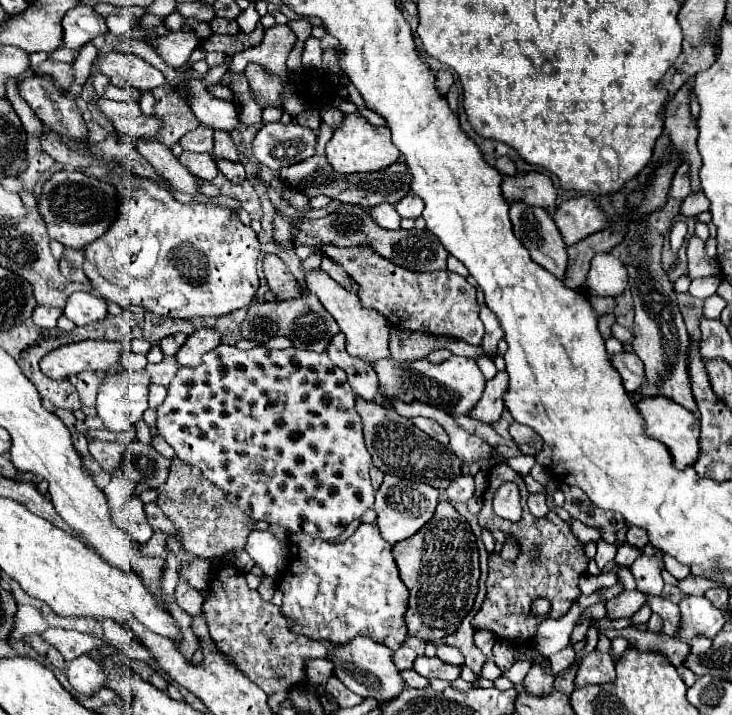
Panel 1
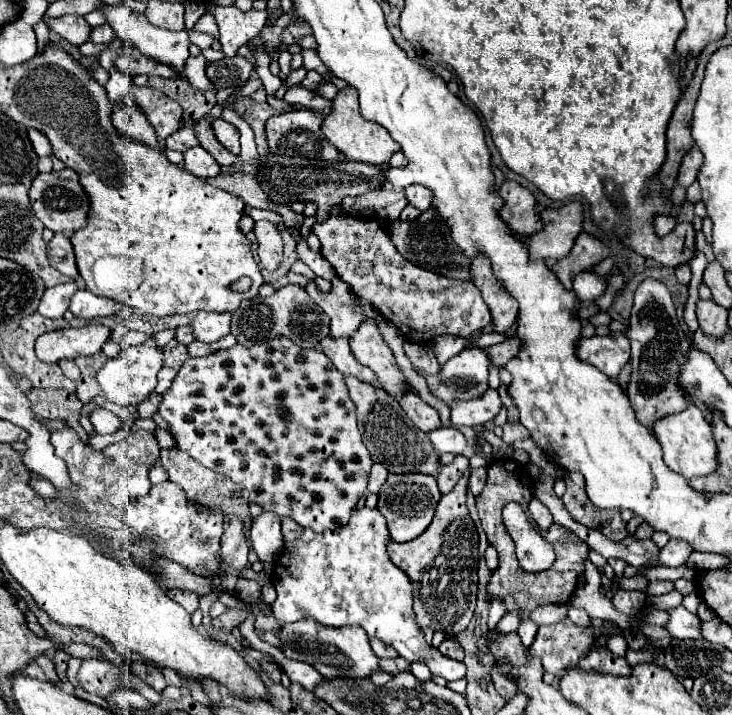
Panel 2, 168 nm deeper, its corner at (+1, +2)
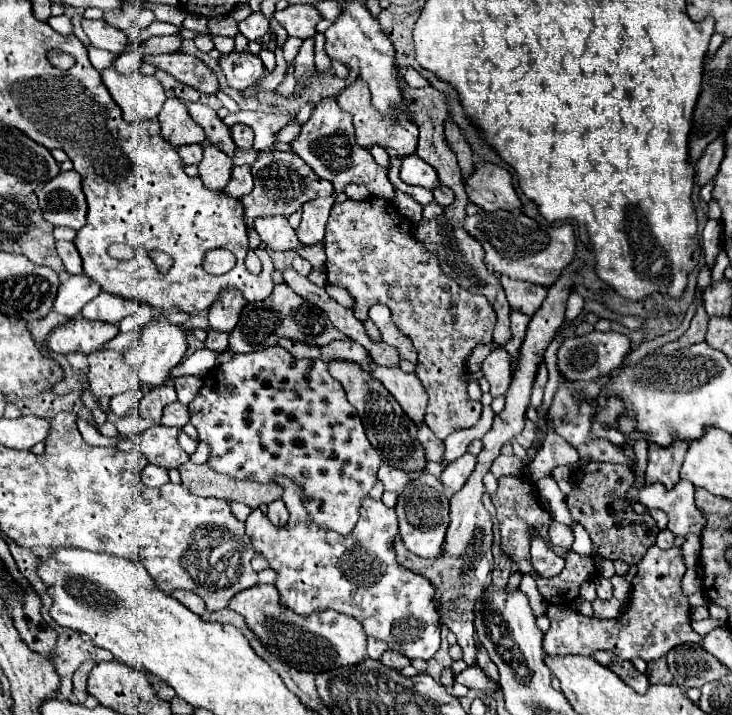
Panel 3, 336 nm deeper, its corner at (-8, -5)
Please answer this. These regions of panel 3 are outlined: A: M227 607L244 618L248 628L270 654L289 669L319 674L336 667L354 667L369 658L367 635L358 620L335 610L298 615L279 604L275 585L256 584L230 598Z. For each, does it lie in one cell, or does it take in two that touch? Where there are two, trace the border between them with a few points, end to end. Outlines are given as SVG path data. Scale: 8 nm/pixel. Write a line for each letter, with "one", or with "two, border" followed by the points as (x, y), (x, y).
A: one

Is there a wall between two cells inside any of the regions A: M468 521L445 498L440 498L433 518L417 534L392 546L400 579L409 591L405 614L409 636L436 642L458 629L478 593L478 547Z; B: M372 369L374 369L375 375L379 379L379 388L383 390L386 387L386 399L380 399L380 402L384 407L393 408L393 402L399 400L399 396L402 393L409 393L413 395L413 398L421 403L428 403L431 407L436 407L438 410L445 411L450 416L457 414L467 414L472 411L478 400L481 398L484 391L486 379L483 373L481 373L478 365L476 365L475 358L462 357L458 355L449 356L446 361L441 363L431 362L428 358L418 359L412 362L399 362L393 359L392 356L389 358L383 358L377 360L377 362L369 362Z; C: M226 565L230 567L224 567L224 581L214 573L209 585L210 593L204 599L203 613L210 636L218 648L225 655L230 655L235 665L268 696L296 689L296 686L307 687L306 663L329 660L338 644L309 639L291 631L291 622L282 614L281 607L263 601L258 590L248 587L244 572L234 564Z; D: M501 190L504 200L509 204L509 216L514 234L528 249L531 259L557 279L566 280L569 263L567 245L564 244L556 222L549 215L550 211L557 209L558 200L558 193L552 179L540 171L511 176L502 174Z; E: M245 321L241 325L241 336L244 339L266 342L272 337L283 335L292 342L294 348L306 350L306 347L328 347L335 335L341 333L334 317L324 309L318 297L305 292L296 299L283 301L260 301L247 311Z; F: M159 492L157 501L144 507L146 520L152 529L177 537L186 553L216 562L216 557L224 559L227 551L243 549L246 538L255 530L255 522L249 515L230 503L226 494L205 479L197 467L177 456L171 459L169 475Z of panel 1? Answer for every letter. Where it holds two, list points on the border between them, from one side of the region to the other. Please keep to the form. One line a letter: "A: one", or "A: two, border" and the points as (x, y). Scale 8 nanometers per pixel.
A: one
B: one
C: one
D: two, border (509, 204), (515, 201), (523, 201), (528, 205), (541, 207), (548, 213)
E: one
F: two, border (156, 502), (157, 506), (175, 528), (176, 536)

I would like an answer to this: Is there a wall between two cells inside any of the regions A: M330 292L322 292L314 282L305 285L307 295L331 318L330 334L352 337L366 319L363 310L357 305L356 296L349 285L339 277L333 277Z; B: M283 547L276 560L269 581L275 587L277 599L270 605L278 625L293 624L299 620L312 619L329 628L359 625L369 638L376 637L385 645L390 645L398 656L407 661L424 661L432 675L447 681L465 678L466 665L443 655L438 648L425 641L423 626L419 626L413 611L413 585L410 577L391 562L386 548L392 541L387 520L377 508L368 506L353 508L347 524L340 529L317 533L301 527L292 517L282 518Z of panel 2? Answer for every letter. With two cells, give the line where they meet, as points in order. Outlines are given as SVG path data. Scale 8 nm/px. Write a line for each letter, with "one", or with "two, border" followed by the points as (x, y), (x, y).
A: one
B: one

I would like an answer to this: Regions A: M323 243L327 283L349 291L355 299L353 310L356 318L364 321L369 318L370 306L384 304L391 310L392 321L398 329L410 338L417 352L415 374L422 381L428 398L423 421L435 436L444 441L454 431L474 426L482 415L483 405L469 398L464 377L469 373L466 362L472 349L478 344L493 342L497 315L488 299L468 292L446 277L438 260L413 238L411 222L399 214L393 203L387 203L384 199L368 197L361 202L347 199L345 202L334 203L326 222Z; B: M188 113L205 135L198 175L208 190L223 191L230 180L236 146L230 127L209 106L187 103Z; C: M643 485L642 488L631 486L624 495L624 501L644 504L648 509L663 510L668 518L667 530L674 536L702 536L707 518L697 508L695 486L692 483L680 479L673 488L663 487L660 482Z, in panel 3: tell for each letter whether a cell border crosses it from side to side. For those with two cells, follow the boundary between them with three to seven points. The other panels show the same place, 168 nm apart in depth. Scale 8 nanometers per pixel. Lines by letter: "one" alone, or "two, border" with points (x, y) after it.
A: one
B: two, border (205, 143), (218, 147), (232, 157)
C: one

